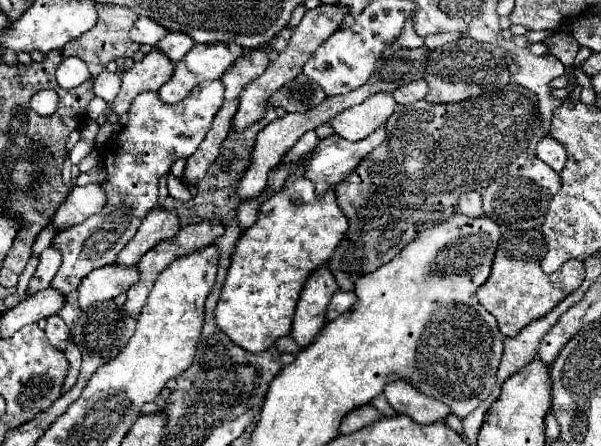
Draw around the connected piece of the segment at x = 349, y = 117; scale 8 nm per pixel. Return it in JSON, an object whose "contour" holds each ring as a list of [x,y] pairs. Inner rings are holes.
{"contour":[[[389,92],[373,94],[363,104],[343,110],[331,118],[329,126],[337,136],[357,142],[361,138],[367,138],[377,126],[385,124],[387,118],[395,112],[395,106],[397,102],[393,102],[393,96]]]}

